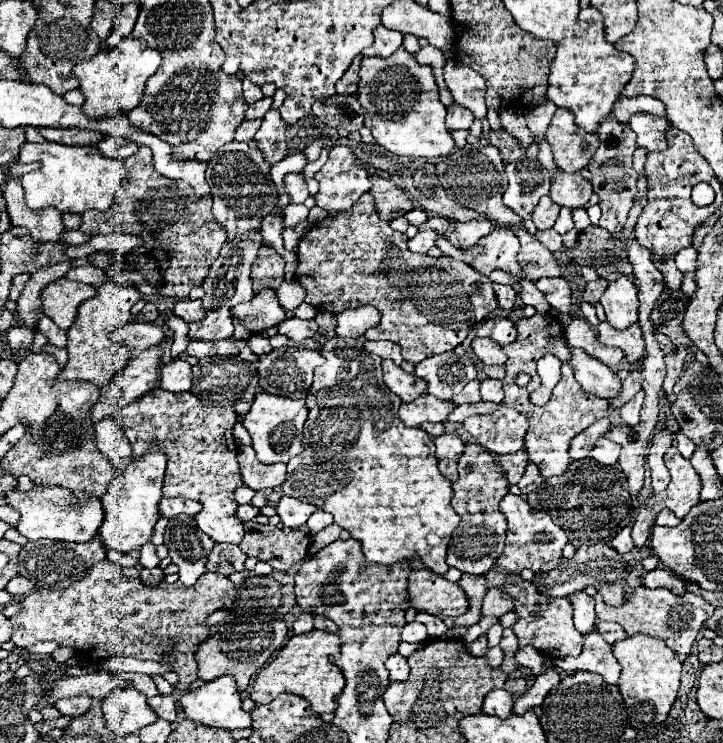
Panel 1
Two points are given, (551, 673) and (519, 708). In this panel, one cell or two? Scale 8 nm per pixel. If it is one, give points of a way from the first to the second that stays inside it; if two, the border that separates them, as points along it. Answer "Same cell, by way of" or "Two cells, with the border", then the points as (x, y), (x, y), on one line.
Same cell, by way of (536, 690)

